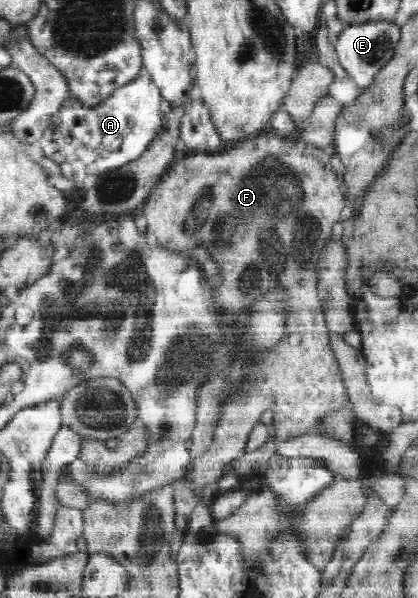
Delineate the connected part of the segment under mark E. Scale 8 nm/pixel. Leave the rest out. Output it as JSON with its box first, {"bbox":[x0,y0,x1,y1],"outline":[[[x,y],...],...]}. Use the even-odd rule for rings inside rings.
{"bbox":[335,19,401,88],"outline":[[[371,19],[368,23],[352,23],[345,26],[337,38],[335,49],[340,66],[354,78],[356,86],[368,88],[374,82],[374,76],[395,56],[395,48],[401,37],[401,28],[389,19]]]}

